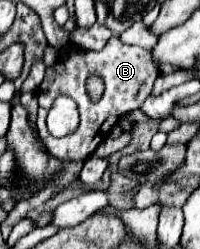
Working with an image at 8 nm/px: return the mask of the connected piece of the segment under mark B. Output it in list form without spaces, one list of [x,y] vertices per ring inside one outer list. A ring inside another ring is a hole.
[[[111,37],[101,51],[85,51],[85,49],[61,51],[57,63],[47,67],[45,79],[37,91],[39,95],[39,137],[45,143],[47,151],[61,161],[85,161],[97,149],[97,145],[105,139],[107,135],[105,131],[117,125],[119,117],[141,107],[141,101],[139,101],[141,87],[145,85],[145,99],[147,99],[151,95],[151,87],[157,77],[159,77],[159,67],[153,63],[151,51],[125,44],[119,37]],[[91,73],[99,73],[105,81],[105,93],[99,103],[91,103],[87,95],[86,81]],[[59,93],[69,93],[71,97],[75,97],[75,101],[79,103],[79,111],[81,111],[81,123],[71,135],[51,137],[47,133],[45,117],[47,117],[51,101]]]

